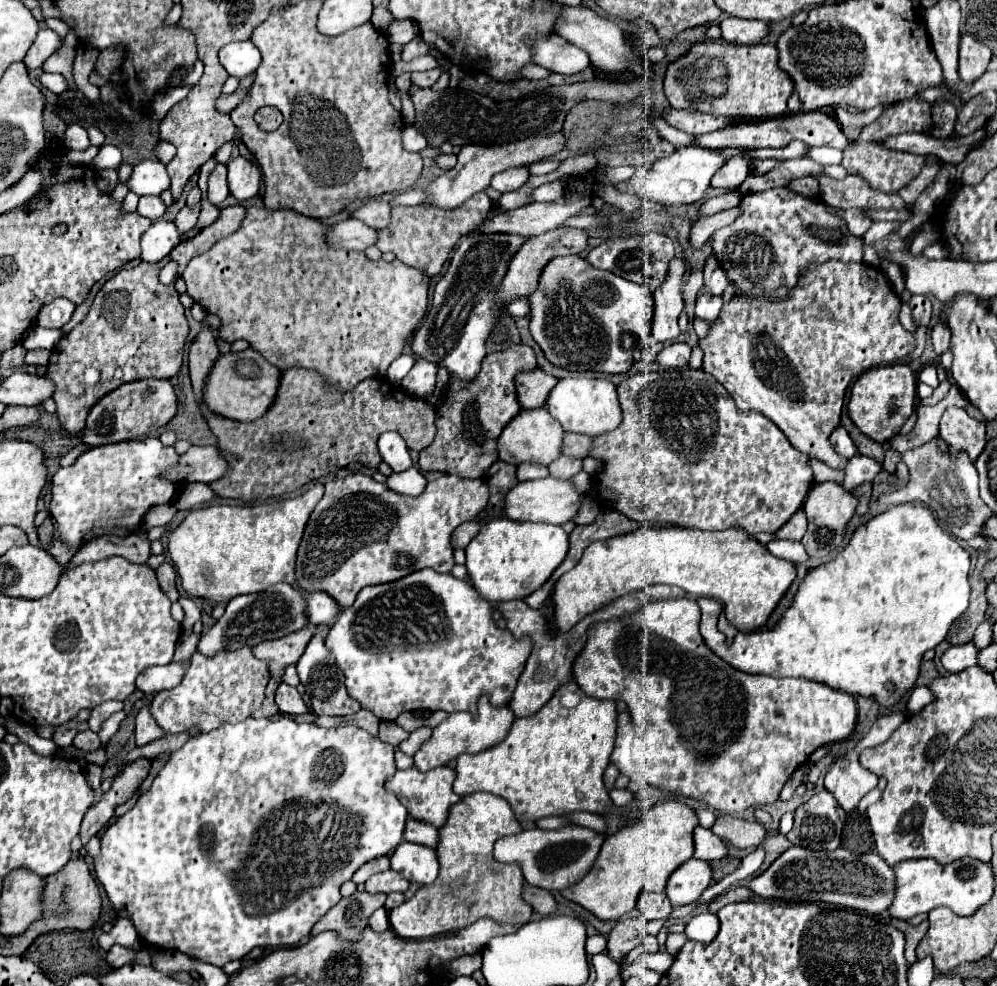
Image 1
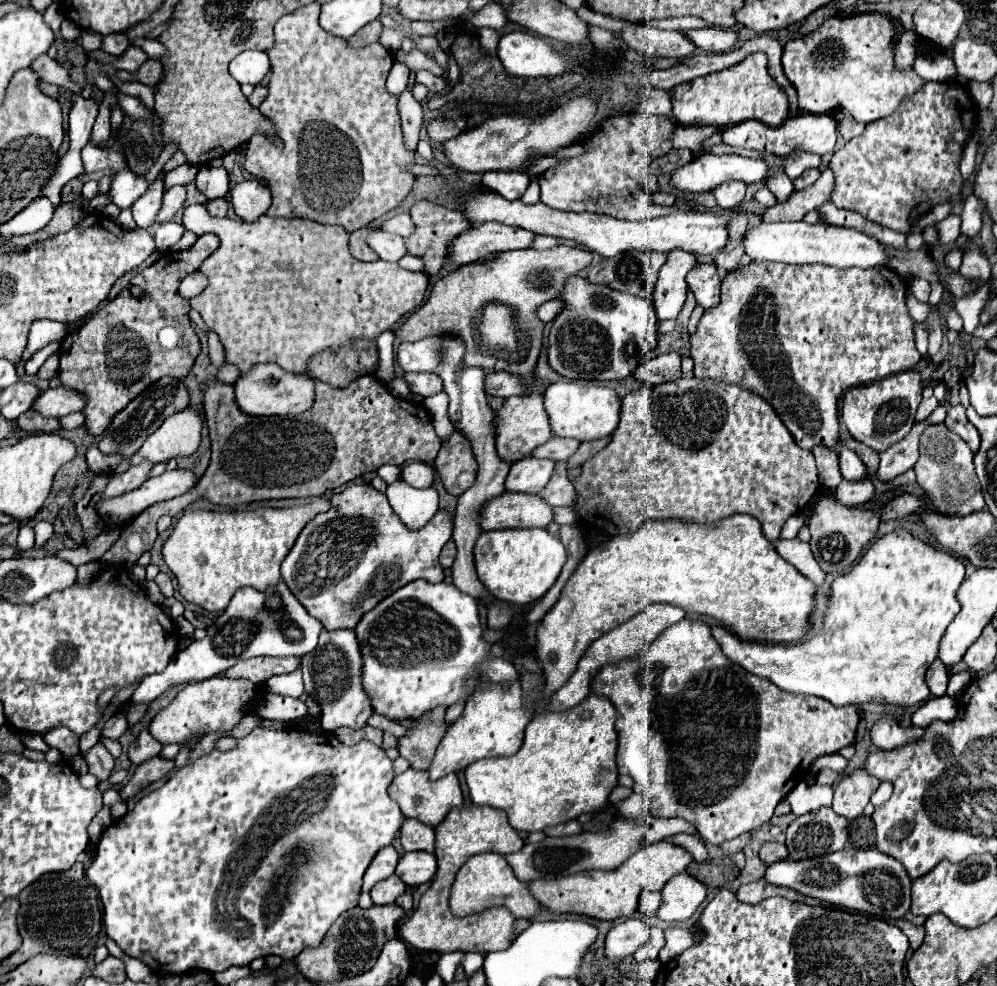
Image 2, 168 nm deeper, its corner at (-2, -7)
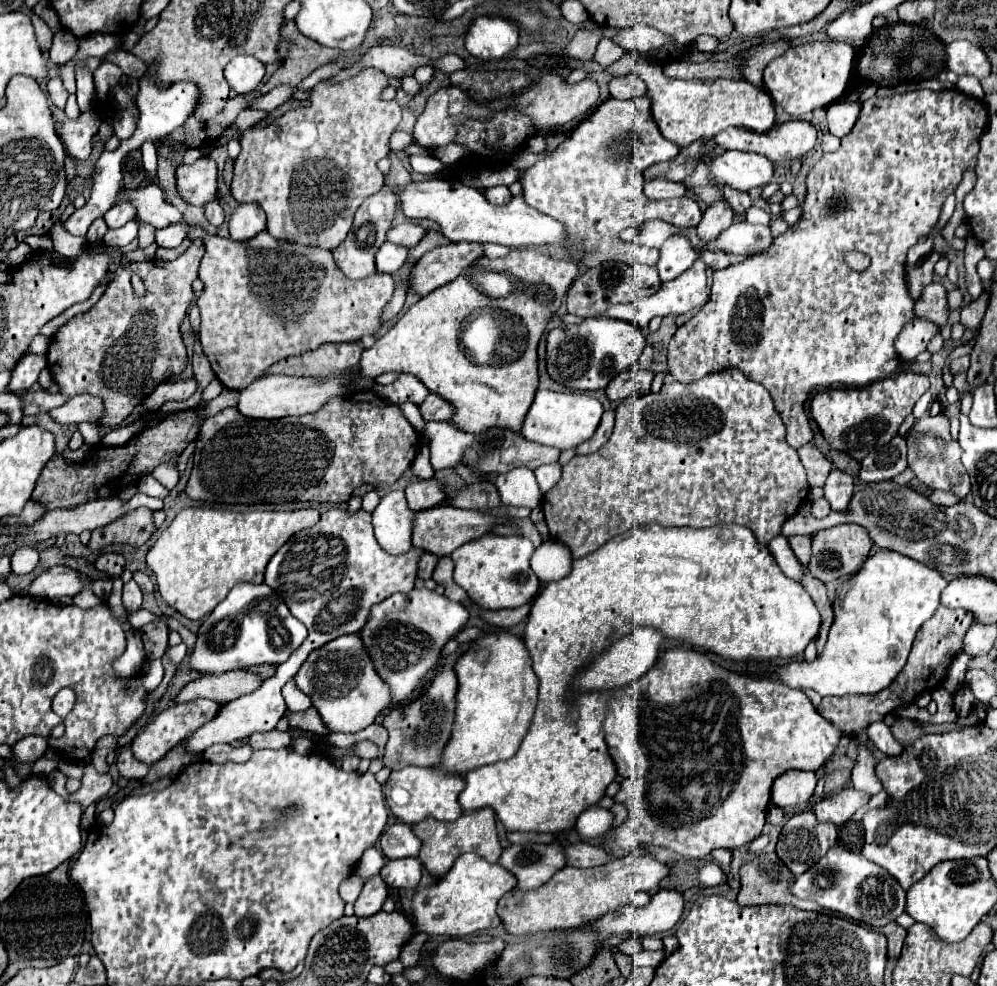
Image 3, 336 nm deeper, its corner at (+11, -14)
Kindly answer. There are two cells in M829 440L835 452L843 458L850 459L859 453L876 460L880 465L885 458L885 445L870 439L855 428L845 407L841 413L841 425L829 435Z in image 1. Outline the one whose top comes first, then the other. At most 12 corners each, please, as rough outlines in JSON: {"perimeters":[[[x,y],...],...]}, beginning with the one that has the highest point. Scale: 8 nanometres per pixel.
{"perimeters":[[[845,407],[841,426],[848,432],[859,454],[876,460],[885,458],[885,445],[862,434]],[[841,425],[829,435],[835,452],[850,459],[858,453]]]}

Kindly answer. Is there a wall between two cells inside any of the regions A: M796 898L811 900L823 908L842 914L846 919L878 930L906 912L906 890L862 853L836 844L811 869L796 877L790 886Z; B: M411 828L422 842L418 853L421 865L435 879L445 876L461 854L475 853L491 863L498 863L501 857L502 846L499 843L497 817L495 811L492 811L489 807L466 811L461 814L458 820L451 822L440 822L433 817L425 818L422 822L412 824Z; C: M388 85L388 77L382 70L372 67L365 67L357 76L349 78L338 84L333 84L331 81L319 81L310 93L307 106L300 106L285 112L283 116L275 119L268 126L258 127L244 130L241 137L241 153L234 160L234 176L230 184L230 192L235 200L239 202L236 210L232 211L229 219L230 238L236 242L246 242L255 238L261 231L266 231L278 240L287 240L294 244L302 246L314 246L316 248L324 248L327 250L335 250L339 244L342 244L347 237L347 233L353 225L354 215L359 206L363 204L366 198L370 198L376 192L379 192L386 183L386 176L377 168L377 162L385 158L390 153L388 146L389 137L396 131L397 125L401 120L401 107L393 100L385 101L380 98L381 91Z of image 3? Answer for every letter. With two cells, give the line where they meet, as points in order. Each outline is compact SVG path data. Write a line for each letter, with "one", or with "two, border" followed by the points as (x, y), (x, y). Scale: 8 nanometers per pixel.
A: one
B: one
C: two, border (239, 203), (253, 202), (257, 204), (264, 211), (266, 230)

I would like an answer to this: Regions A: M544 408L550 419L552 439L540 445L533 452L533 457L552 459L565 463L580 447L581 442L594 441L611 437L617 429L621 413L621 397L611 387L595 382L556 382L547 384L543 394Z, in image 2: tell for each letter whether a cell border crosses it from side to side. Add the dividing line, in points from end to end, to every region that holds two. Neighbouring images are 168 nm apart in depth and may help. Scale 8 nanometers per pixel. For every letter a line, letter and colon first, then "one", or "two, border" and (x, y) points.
A: two, border (553, 436), (576, 438), (581, 441)

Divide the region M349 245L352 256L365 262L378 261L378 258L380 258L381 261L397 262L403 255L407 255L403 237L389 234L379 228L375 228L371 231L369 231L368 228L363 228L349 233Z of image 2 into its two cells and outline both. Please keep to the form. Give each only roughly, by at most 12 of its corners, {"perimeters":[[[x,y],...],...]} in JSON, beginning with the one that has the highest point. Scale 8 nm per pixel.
{"perimeters":[[[369,229],[349,233],[350,251],[360,261],[378,261],[378,255],[365,244]],[[379,228],[365,244],[381,261],[397,262],[407,255],[403,237]]]}

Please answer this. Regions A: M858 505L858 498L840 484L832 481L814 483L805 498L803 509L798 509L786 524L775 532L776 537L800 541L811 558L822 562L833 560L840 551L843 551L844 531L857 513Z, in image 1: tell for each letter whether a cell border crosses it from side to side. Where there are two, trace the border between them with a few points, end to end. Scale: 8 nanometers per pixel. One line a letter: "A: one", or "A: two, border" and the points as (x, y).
A: two, border (803, 508), (806, 516), (806, 530), (798, 540)

